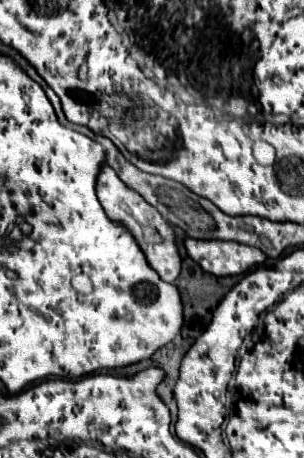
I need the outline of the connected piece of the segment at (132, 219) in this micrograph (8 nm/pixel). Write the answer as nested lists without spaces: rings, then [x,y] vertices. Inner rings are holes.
[[[102,164],[102,168],[100,168],[98,180],[96,180],[96,194],[98,194],[98,200],[100,200],[106,216],[112,222],[122,224],[134,236],[136,244],[140,246],[140,250],[146,256],[148,266],[164,282],[174,282],[180,274],[180,256],[178,256],[178,248],[176,248],[176,240],[174,240],[174,230],[160,216],[160,212],[156,208],[152,208],[138,192],[134,192],[132,188],[122,184],[122,180],[118,180],[118,174],[108,164]]]

